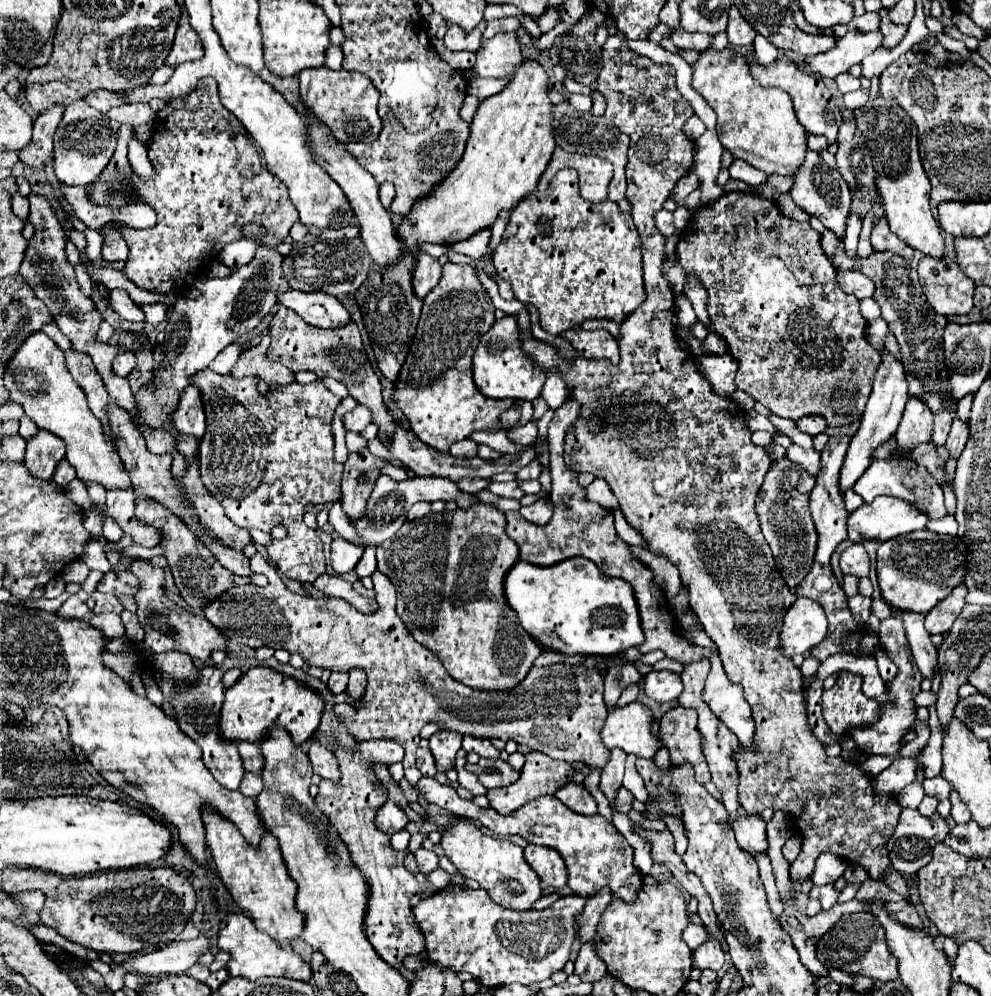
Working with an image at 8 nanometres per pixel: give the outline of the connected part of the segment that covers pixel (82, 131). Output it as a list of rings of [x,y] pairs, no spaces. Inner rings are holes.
[[[83,99],[65,107],[63,119],[55,133],[55,175],[65,185],[87,187],[109,163],[117,143],[119,123],[109,119],[105,113],[89,107]]]

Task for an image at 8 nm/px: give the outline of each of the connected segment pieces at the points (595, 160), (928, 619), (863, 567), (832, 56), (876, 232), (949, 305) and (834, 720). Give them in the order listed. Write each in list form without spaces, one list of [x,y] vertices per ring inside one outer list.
[[[555,149],[545,173],[539,179],[537,189],[539,191],[547,189],[553,175],[565,167],[573,167],[579,173],[579,189],[585,201],[591,201],[591,203],[607,201],[607,187],[609,187],[609,177],[613,175],[613,165],[609,165],[609,161],[601,157],[567,153],[563,149]]]
[[[957,585],[953,589],[953,593],[945,599],[945,601],[939,601],[927,615],[925,615],[925,629],[929,633],[947,633],[953,625],[953,621],[957,619],[957,615],[961,613],[963,605],[965,605],[965,595],[967,595],[967,589],[965,585]]]
[[[851,545],[841,553],[841,571],[855,577],[869,575],[869,555],[863,545]]]
[[[849,31],[845,37],[837,39],[837,45],[825,53],[819,53],[809,59],[811,71],[819,73],[821,77],[837,77],[839,73],[845,73],[851,65],[857,65],[863,61],[863,57],[871,55],[875,49],[879,49],[883,43],[883,33],[871,31],[871,33],[855,33]]]
[[[879,217],[877,223],[873,225],[873,233],[871,233],[871,245],[877,251],[897,251],[901,257],[905,257],[907,261],[913,261],[913,249],[909,245],[905,245],[901,239],[897,239],[887,225],[885,217]]]
[[[925,255],[919,265],[919,281],[931,307],[941,315],[967,315],[973,309],[975,285],[957,263],[937,261]]]
[[[839,671],[835,685],[823,693],[823,717],[837,737],[879,721],[879,701],[861,691],[861,675]]]

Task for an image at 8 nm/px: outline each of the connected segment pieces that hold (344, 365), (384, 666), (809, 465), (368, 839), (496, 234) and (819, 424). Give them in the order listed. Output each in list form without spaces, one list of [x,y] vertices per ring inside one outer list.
[[[279,307],[269,323],[269,337],[271,337],[271,345],[267,349],[269,361],[279,361],[293,373],[313,371],[319,379],[333,377],[333,379],[345,383],[351,397],[371,409],[373,423],[379,427],[379,439],[385,445],[389,443],[389,433],[393,431],[395,423],[393,423],[391,413],[383,405],[379,377],[371,369],[371,363],[369,363],[367,353],[361,343],[359,329],[353,321],[347,325],[347,329],[319,329],[319,327],[305,323],[297,313],[293,313],[285,307]]]
[[[279,575],[267,577],[267,587],[255,585],[241,585],[237,589],[229,589],[225,597],[209,603],[205,607],[205,617],[223,631],[225,637],[235,639],[247,647],[273,647],[285,649],[289,653],[299,653],[303,661],[311,667],[321,667],[329,671],[349,673],[351,669],[361,669],[367,675],[367,689],[365,695],[355,707],[353,717],[341,717],[347,727],[347,733],[355,741],[369,741],[369,739],[393,739],[403,745],[405,757],[405,779],[409,783],[419,781],[421,773],[415,767],[415,751],[413,737],[419,735],[423,725],[437,723],[441,729],[455,731],[461,735],[473,735],[479,739],[501,739],[501,741],[515,741],[519,745],[527,745],[529,749],[545,751],[553,759],[567,759],[567,761],[583,761],[593,769],[603,769],[605,761],[609,759],[609,749],[601,741],[601,729],[609,715],[609,709],[603,701],[603,675],[597,669],[589,669],[585,665],[569,665],[569,663],[555,663],[545,667],[533,667],[529,675],[511,691],[487,693],[475,691],[465,687],[449,677],[449,673],[441,667],[437,655],[425,649],[421,643],[413,639],[405,623],[397,613],[373,613],[363,615],[353,605],[339,597],[331,595],[297,595],[285,589]]]
[[[791,445],[787,449],[787,457],[795,463],[799,463],[809,475],[817,475],[819,469],[821,469],[821,457],[819,457],[819,451],[815,449],[801,449],[799,445]]]
[[[339,749],[335,755],[341,763],[341,785],[333,785],[333,781],[323,779],[319,783],[319,795],[315,797],[315,803],[337,827],[341,839],[351,851],[353,863],[357,869],[361,869],[371,885],[369,913],[365,915],[365,935],[383,961],[395,969],[401,969],[405,957],[421,955],[425,951],[425,937],[411,909],[411,897],[419,891],[419,883],[415,875],[403,867],[407,851],[395,851],[389,843],[389,835],[377,831],[373,825],[373,815],[377,813],[379,805],[387,801],[387,791],[373,777],[373,763],[391,765],[391,761],[401,759],[397,749],[359,749],[359,753]]]
[[[503,210],[497,221],[493,224],[493,227],[491,227],[491,241],[489,243],[490,253],[489,256],[492,255],[493,250],[497,247],[497,245],[500,243],[503,233],[507,227],[508,219],[510,217],[509,210]]]
[[[817,415],[801,417],[799,421],[795,421],[795,425],[797,425],[797,429],[801,429],[803,433],[809,433],[809,435],[819,435],[827,427],[825,425],[825,419],[823,417],[817,417]]]

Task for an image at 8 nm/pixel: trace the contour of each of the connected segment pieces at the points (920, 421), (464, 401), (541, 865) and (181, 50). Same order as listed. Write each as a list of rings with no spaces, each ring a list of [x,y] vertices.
[[[911,397],[903,411],[903,419],[895,433],[899,447],[911,449],[919,445],[919,441],[931,441],[933,435],[933,413],[931,409],[919,399]]]
[[[443,265],[443,277],[423,299],[423,313],[399,371],[391,399],[403,411],[419,441],[447,453],[455,441],[469,439],[475,431],[497,433],[499,417],[515,405],[513,399],[489,399],[473,383],[471,361],[481,335],[495,323],[495,307],[479,283],[473,265]]]
[[[527,845],[525,859],[533,867],[533,871],[539,875],[543,889],[545,887],[563,889],[567,885],[567,869],[565,869],[565,863],[561,861],[561,855],[555,849]]]
[[[183,13],[179,19],[179,27],[177,27],[177,35],[173,41],[173,47],[165,59],[167,65],[179,65],[185,61],[195,61],[203,57],[203,43],[201,37],[197,35],[197,31],[189,25],[189,15]]]

